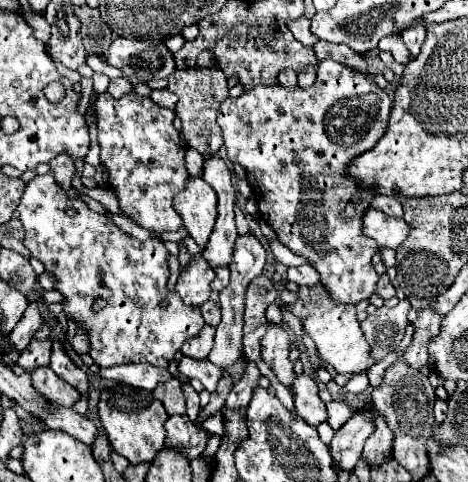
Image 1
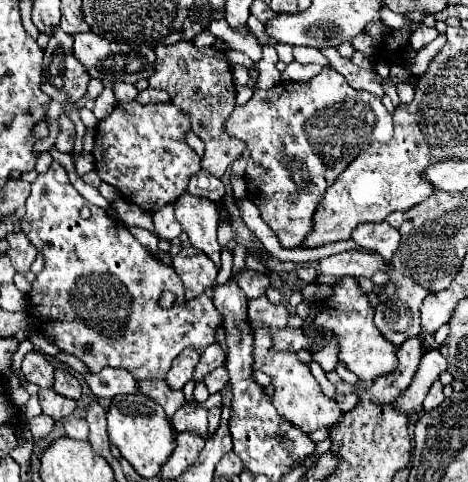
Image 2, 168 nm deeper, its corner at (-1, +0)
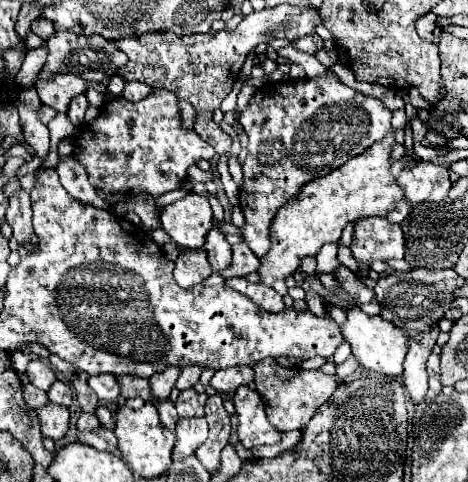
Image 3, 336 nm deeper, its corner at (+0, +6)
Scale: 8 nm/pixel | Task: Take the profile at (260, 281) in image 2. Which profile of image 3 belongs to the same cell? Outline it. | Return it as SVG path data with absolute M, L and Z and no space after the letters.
M241 242L233 246L233 262L221 275L223 278L231 278L231 276L241 278L249 272L257 272L257 268L259 268L259 258L249 248L245 248L245 242Z

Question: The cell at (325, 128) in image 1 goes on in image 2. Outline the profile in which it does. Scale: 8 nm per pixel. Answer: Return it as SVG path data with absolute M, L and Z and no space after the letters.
M326 67L318 76L314 76L308 82L278 82L276 86L268 88L268 90L256 90L254 96L242 104L242 106L234 106L234 112L228 116L228 134L234 138L240 138L244 142L244 146L250 150L250 160L246 166L246 174L244 180L248 184L248 200L252 200L260 212L262 212L262 220L276 232L276 236L280 238L284 248L302 248L302 238L306 238L306 234L310 234L310 230L314 230L314 210L318 210L318 202L322 200L322 194L326 192L328 184L332 184L340 172L346 170L346 166L372 142L388 142L392 138L392 114L386 110L386 106L382 104L382 100L366 90L356 90L352 88L346 78L336 72L332 67Z

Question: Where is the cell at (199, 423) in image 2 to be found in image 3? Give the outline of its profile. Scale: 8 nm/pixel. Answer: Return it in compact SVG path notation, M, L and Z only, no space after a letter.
M193 388L189 390L183 390L175 402L175 408L177 408L177 414L179 418L193 418L193 416L205 416L203 408L205 408L205 400L207 400L207 394L205 392L195 392Z

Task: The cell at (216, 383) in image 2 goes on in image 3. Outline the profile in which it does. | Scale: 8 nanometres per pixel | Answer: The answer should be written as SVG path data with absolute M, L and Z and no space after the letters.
M251 366L221 368L211 378L211 386L221 394L233 394L239 386L247 386L251 382L253 382L253 368Z

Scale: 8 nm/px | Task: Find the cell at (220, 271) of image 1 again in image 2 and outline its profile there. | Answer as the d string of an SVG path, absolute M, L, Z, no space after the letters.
M184 192L176 202L174 202L174 210L176 210L176 220L182 224L182 230L188 234L192 246L198 246L206 256L216 264L217 269L221 266L221 247L216 240L216 228L218 228L218 208L216 202L212 202L210 198L204 196L194 196Z

